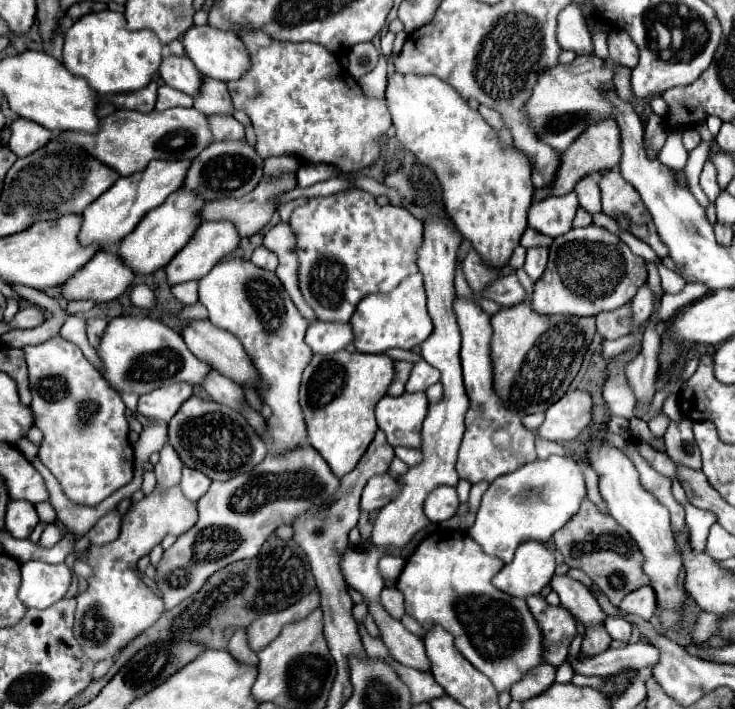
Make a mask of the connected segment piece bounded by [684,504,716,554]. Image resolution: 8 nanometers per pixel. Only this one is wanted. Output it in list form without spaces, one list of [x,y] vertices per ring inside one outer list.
[[[684,504],[684,510],[686,510],[686,526],[690,528],[692,548],[696,550],[696,554],[700,554],[704,550],[710,526],[716,522],[716,516],[712,512],[700,510],[692,504]]]

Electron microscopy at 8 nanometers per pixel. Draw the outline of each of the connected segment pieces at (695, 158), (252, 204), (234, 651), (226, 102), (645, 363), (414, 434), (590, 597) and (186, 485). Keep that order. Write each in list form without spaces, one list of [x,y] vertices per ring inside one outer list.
[[[702,142],[696,150],[690,152],[688,164],[684,166],[686,178],[688,178],[688,182],[690,182],[690,192],[696,196],[696,200],[700,202],[702,208],[708,208],[708,206],[710,206],[708,196],[702,192],[702,188],[700,188],[700,184],[698,184],[698,176],[700,176],[700,172],[702,172],[702,166],[704,166],[704,162],[708,160],[708,148],[710,148],[710,144]]]
[[[286,172],[278,176],[262,176],[258,186],[246,194],[244,198],[222,198],[216,202],[208,202],[202,210],[204,220],[230,220],[236,224],[236,228],[242,232],[242,236],[252,236],[260,232],[272,218],[272,214],[278,210],[278,198],[286,194],[288,190],[294,190],[298,182],[294,182],[294,172]]]
[[[240,628],[240,630],[232,636],[232,640],[230,640],[230,644],[228,644],[228,652],[230,652],[236,660],[240,660],[240,662],[244,662],[244,664],[256,664],[256,662],[258,662],[256,652],[254,652],[254,650],[250,648],[250,644],[248,644],[246,628]]]
[[[202,76],[200,92],[194,98],[194,108],[202,114],[232,114],[234,106],[230,100],[230,94],[226,90],[226,84],[208,76]]]
[[[652,320],[644,332],[642,352],[626,366],[628,384],[632,386],[638,404],[646,404],[648,400],[654,398],[656,392],[656,378],[658,378],[656,354],[660,348],[660,336],[654,332],[654,326],[656,320]]]
[[[404,392],[402,396],[384,396],[376,406],[378,428],[384,430],[388,444],[422,448],[422,422],[428,414],[424,392]]]
[[[554,574],[550,586],[552,586],[552,590],[560,596],[562,606],[568,608],[578,620],[582,620],[584,626],[604,624],[606,614],[604,614],[604,610],[598,606],[598,600],[596,600],[594,594],[588,590],[588,586],[584,586],[582,582],[570,578],[568,574],[564,574],[564,576]]]
[[[182,468],[182,480],[180,480],[180,488],[184,492],[184,496],[192,502],[198,502],[206,492],[208,492],[208,486],[212,484],[212,480],[198,472],[198,470],[192,470],[192,468]]]

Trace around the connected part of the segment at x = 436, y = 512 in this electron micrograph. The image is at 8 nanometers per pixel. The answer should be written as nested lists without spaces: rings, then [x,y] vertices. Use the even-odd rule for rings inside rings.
[[[438,486],[430,492],[430,496],[424,502],[424,514],[430,522],[444,522],[452,518],[458,510],[458,494],[452,486]]]

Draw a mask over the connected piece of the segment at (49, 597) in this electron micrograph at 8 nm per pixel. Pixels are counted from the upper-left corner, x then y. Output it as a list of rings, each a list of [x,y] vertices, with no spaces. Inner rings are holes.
[[[38,560],[24,562],[18,596],[26,608],[44,610],[64,598],[70,580],[72,572],[66,564],[46,564]]]

